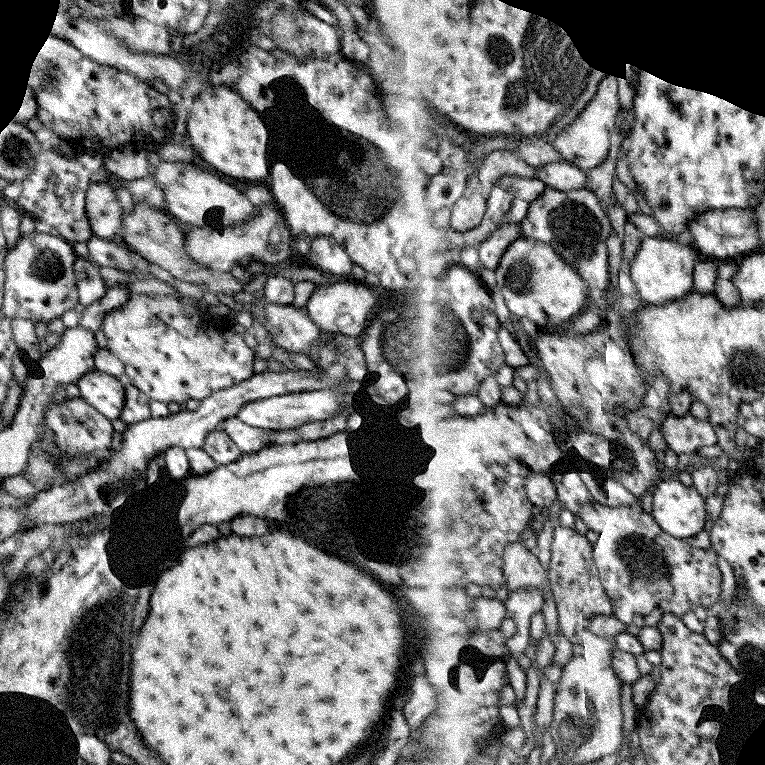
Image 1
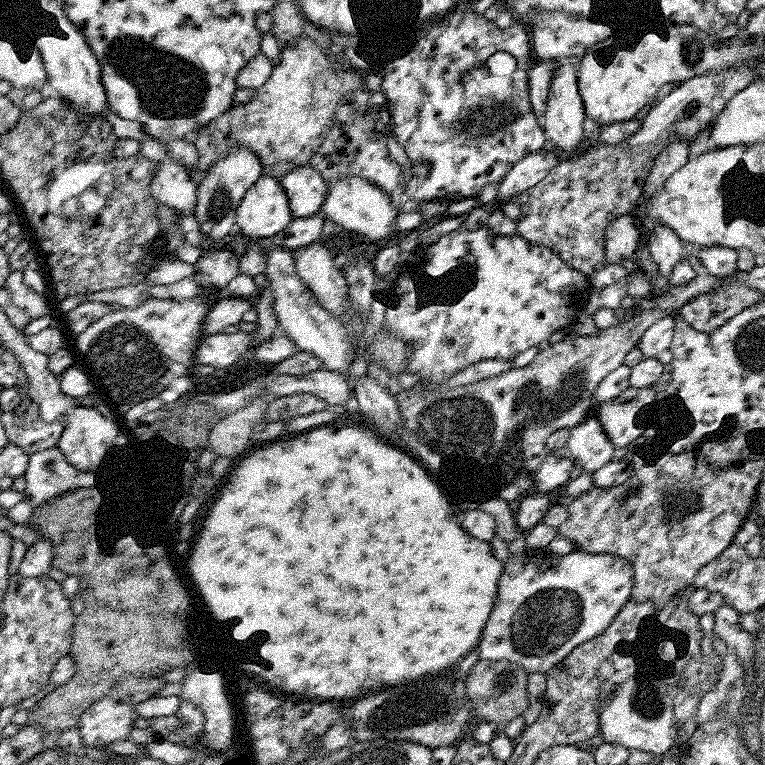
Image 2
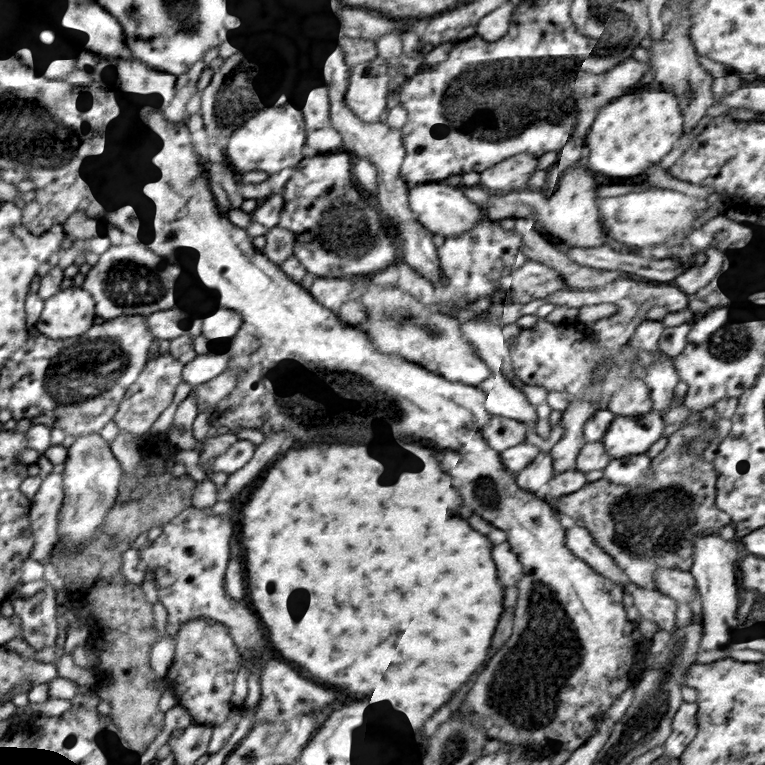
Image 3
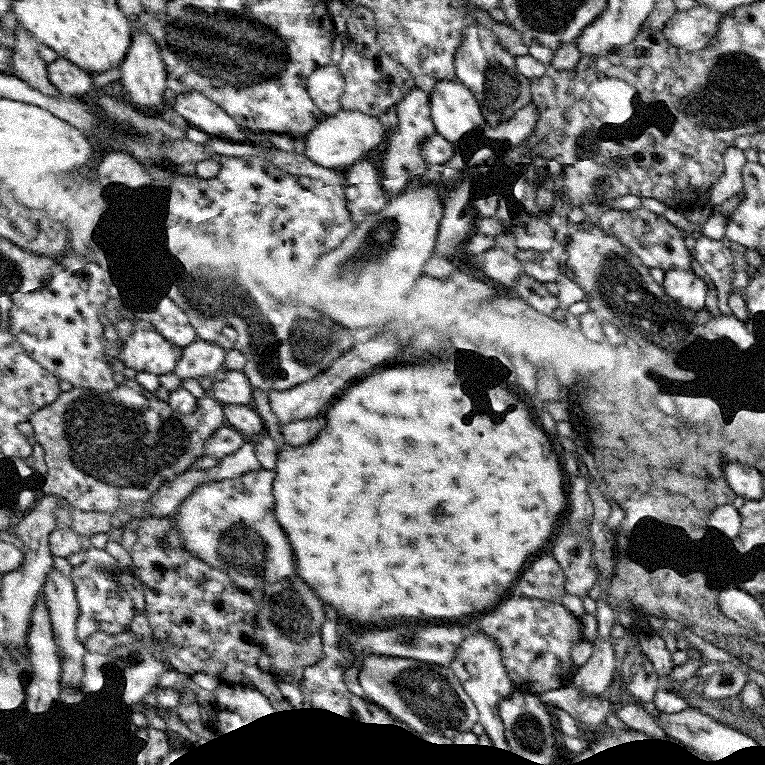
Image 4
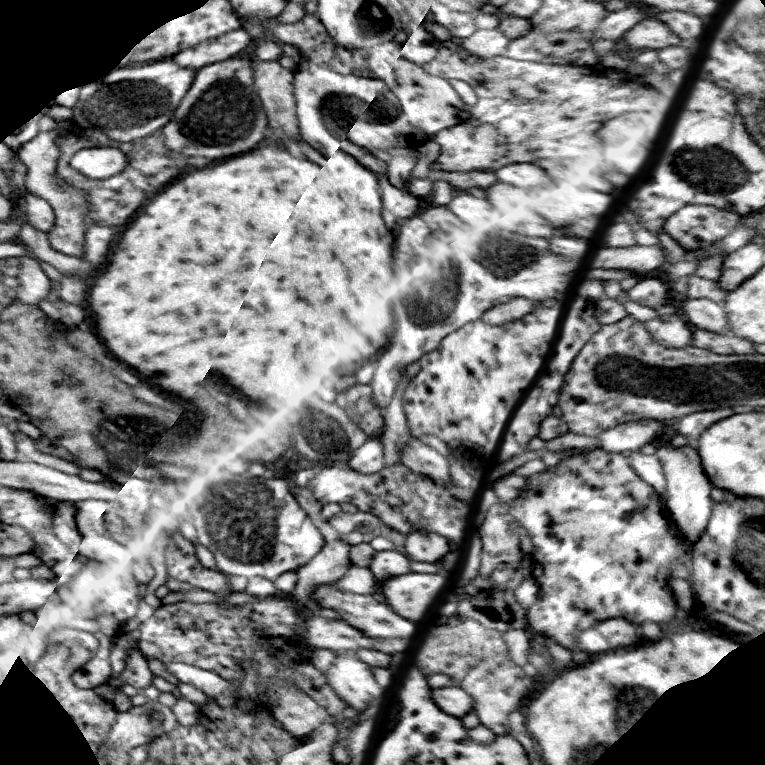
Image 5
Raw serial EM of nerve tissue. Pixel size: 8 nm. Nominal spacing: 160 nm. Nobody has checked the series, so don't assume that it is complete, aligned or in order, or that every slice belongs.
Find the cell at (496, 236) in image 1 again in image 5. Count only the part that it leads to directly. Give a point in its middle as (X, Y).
(471, 656)

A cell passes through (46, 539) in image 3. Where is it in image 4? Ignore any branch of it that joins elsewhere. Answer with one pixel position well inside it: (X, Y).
(745, 481)

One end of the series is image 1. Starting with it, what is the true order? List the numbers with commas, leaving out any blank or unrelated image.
1, 3, 4, 2, 5

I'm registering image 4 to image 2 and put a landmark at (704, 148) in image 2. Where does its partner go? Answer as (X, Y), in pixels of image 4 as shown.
(4, 89)

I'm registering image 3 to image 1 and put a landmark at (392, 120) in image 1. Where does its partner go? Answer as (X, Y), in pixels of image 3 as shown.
(497, 33)

